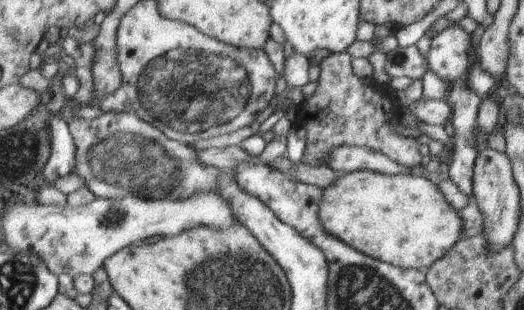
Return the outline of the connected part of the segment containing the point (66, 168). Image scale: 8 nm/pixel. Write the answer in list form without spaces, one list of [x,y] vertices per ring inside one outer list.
[[[60,115],[50,120],[50,134],[52,134],[52,156],[46,162],[45,182],[54,184],[60,176],[74,174],[76,170],[77,144],[70,131],[67,120]]]

